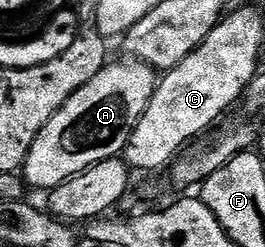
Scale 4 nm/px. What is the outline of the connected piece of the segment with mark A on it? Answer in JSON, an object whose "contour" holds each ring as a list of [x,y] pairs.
{"contour":[[[109,62],[98,73],[98,77],[86,81],[86,85],[82,85],[82,89],[78,89],[78,93],[74,93],[70,101],[66,101],[66,105],[62,105],[62,109],[50,117],[42,133],[38,133],[22,168],[22,178],[29,188],[37,187],[41,193],[47,193],[78,173],[98,165],[98,161],[117,158],[123,152],[134,133],[134,125],[138,125],[142,113],[146,113],[146,105],[150,105],[150,97],[154,97],[158,82],[157,72],[148,64],[124,62],[128,63]]]}

